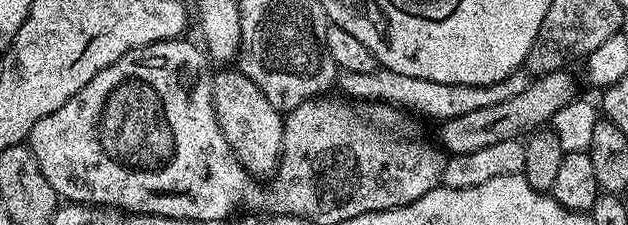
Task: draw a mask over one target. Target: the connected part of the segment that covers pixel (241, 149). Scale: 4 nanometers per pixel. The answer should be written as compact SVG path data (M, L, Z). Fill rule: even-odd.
M240 70L216 73L213 76L213 109L217 112L217 127L221 129L223 138L236 154L237 161L254 175L263 172L272 173L281 159L281 139L283 138L282 113L277 112L267 102L267 98Z

